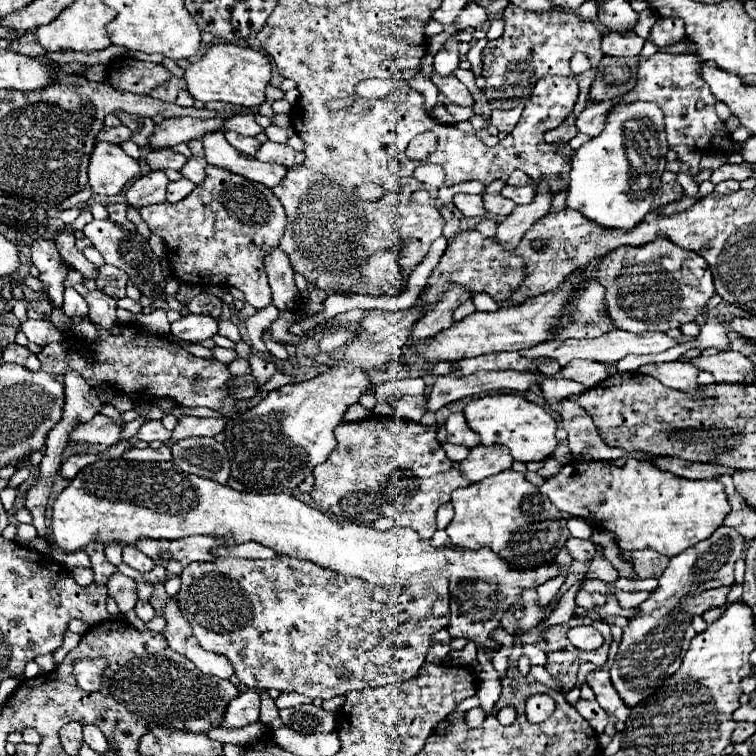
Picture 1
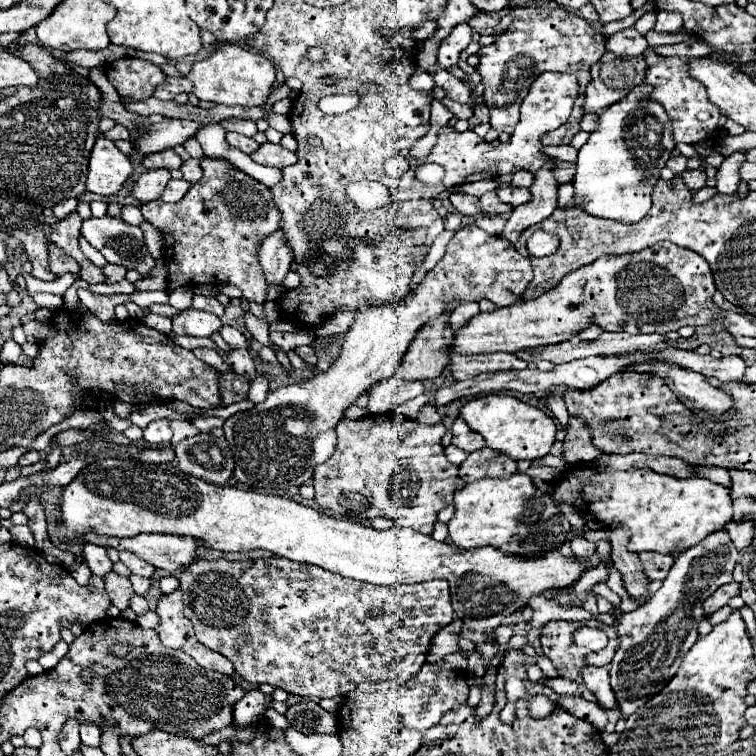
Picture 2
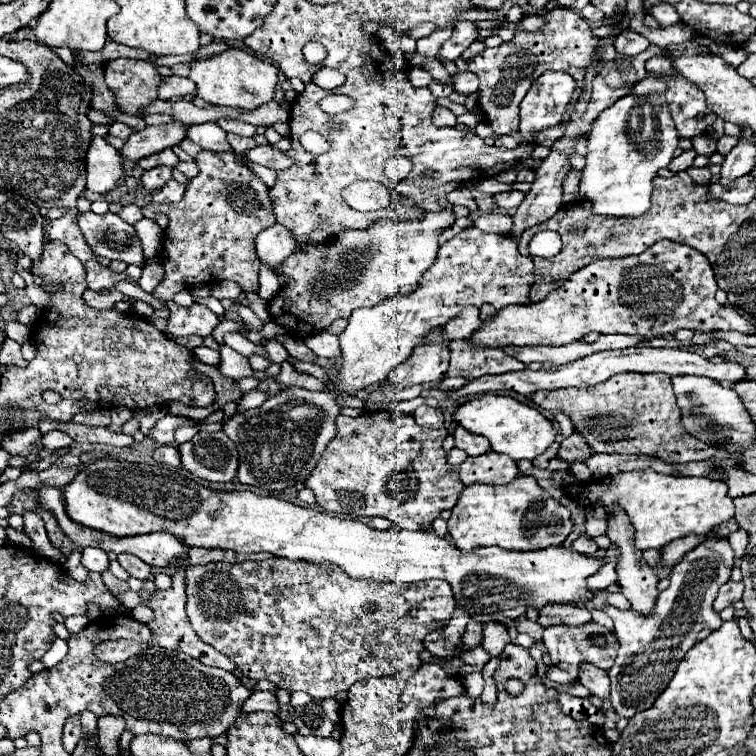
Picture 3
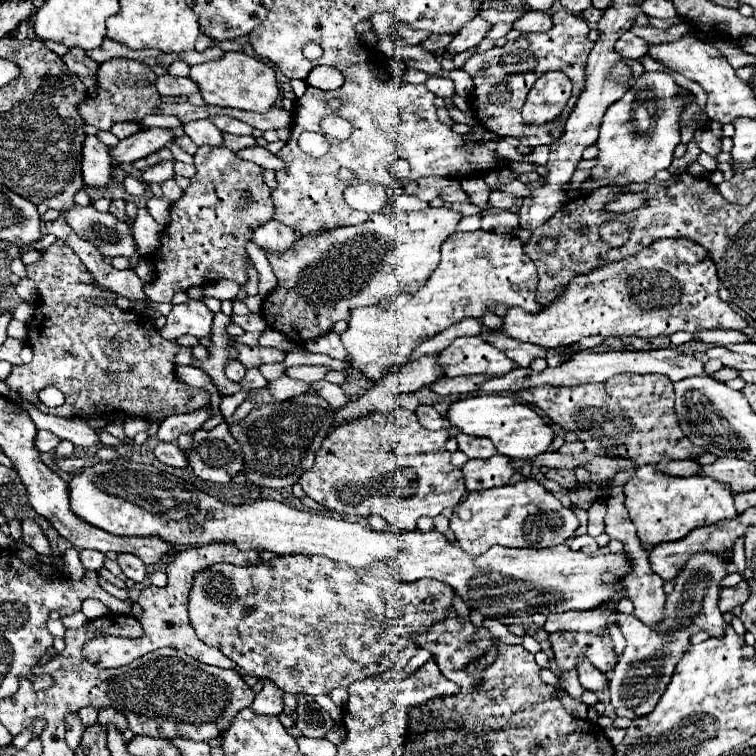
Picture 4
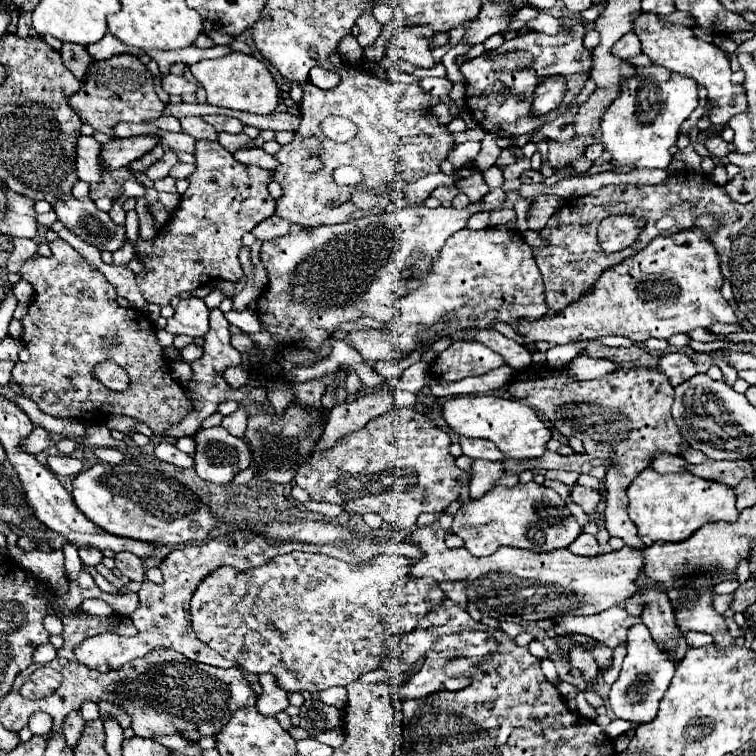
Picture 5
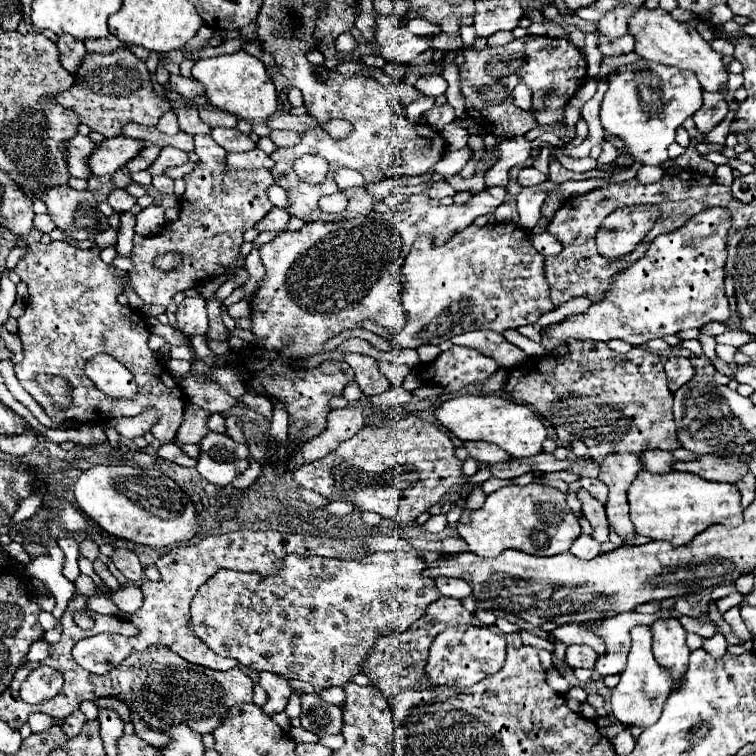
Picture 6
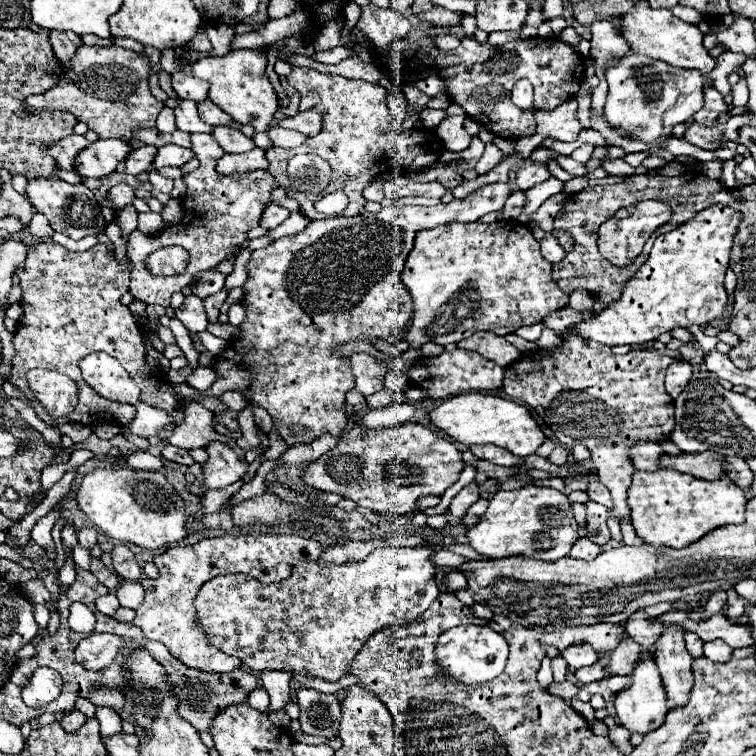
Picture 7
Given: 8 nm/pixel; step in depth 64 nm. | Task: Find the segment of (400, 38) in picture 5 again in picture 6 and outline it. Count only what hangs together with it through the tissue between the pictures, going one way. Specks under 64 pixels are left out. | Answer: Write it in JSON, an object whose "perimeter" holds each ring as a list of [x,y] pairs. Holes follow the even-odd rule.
{"perimeter":[[[398,14],[392,16],[376,16],[376,36],[374,42],[382,46],[382,57],[392,63],[408,64],[416,56],[422,54],[422,48],[430,48],[432,34],[416,36],[416,34],[402,34],[402,22]]]}

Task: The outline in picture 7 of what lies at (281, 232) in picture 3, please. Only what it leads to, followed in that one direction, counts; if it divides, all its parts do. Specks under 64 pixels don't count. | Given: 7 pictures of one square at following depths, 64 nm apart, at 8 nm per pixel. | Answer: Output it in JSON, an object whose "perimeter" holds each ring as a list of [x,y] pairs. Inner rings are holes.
{"perimeter":[[[270,204],[266,210],[264,210],[264,216],[260,220],[260,226],[262,228],[276,228],[280,226],[286,218],[290,216],[290,212],[286,208],[280,208],[278,204]]]}

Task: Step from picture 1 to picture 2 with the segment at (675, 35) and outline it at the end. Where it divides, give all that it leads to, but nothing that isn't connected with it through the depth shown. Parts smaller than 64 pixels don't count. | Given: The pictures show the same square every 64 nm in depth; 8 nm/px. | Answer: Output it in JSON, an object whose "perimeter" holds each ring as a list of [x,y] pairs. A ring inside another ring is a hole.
{"perimeter":[[[656,10],[656,14],[658,14],[656,26],[654,26],[656,32],[674,34],[674,32],[682,30],[682,20],[680,20],[680,16],[676,16],[676,12],[660,12],[660,10]]]}

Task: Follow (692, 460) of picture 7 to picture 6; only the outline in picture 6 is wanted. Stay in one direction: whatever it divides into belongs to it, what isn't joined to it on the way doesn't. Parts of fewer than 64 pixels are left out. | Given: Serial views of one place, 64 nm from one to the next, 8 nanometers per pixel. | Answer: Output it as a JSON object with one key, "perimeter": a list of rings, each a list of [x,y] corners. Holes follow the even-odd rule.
{"perimeter":[[[708,454],[698,456],[698,460],[694,460],[694,462],[676,462],[672,468],[680,470],[680,472],[698,474],[704,480],[730,482],[730,484],[734,484],[740,476],[748,474],[746,462],[740,462],[740,460],[730,462],[730,460],[724,460],[722,456],[708,456]]]}

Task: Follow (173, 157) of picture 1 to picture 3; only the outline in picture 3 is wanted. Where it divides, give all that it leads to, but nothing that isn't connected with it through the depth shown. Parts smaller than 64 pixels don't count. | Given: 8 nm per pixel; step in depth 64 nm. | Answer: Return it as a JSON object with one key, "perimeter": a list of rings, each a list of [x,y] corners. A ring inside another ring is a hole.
{"perimeter":[[[162,150],[160,154],[152,154],[148,158],[140,158],[138,164],[144,168],[144,170],[150,170],[150,168],[156,168],[156,166],[170,166],[170,168],[176,168],[178,166],[178,156],[172,152],[172,150]]]}

